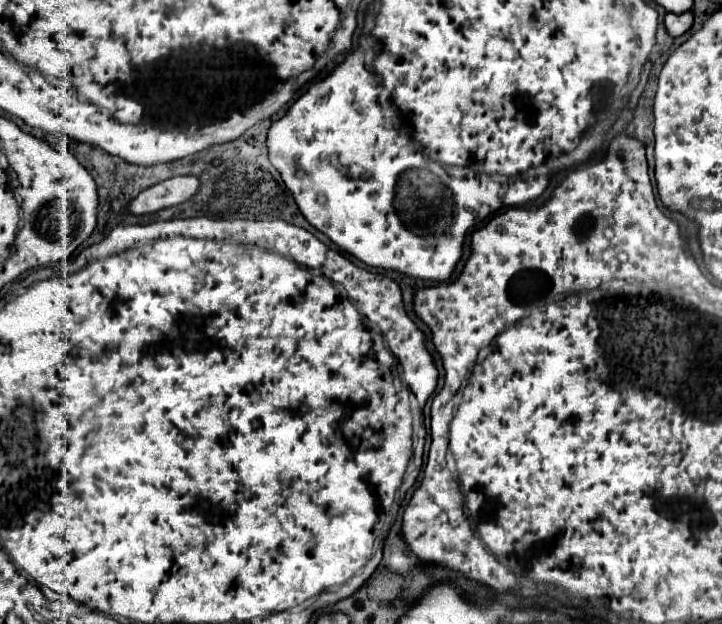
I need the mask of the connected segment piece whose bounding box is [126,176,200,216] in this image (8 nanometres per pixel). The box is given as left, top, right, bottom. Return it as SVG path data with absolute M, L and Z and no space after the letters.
M176 176L176 178L164 180L144 192L140 192L132 202L128 202L126 212L140 216L140 214L150 214L150 212L158 212L162 208L182 204L198 190L198 186L200 186L200 182L194 176Z

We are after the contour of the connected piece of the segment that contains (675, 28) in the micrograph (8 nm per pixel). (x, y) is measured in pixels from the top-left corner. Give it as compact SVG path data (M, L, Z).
M690 10L682 12L682 14L668 12L666 18L664 18L664 24L666 24L670 36L682 36L686 30L690 30L692 22L694 22L694 14Z

